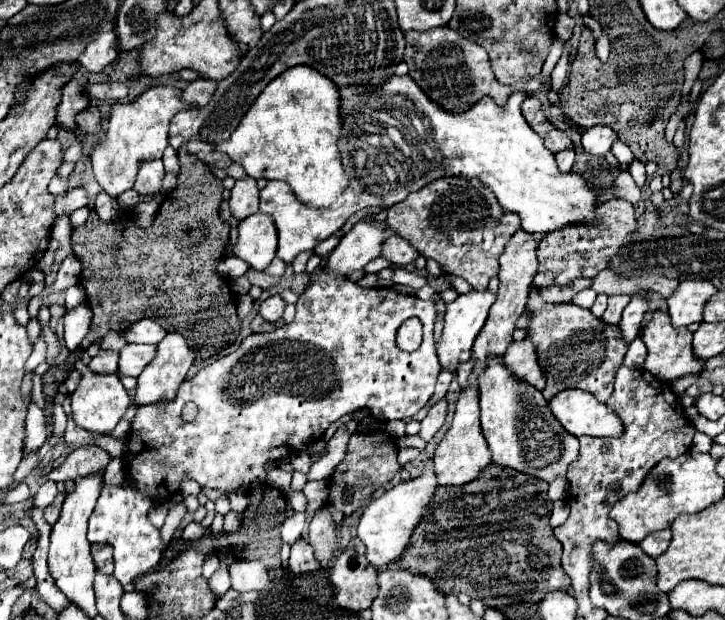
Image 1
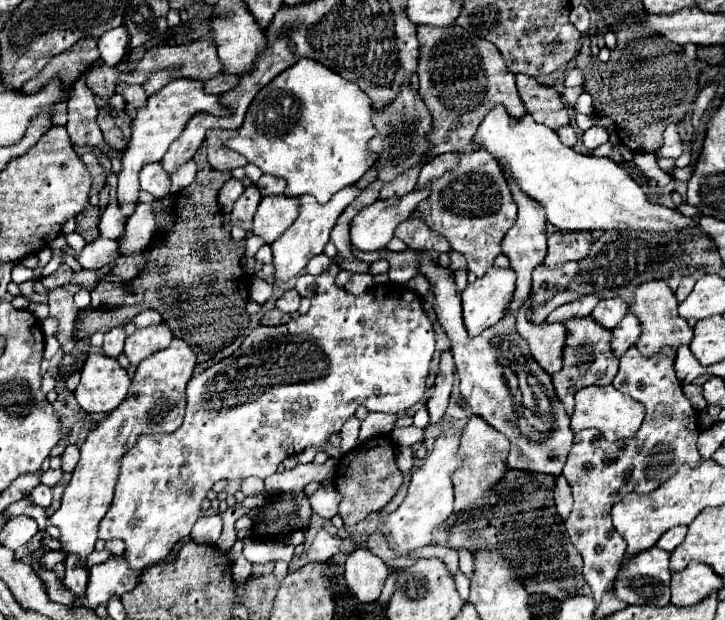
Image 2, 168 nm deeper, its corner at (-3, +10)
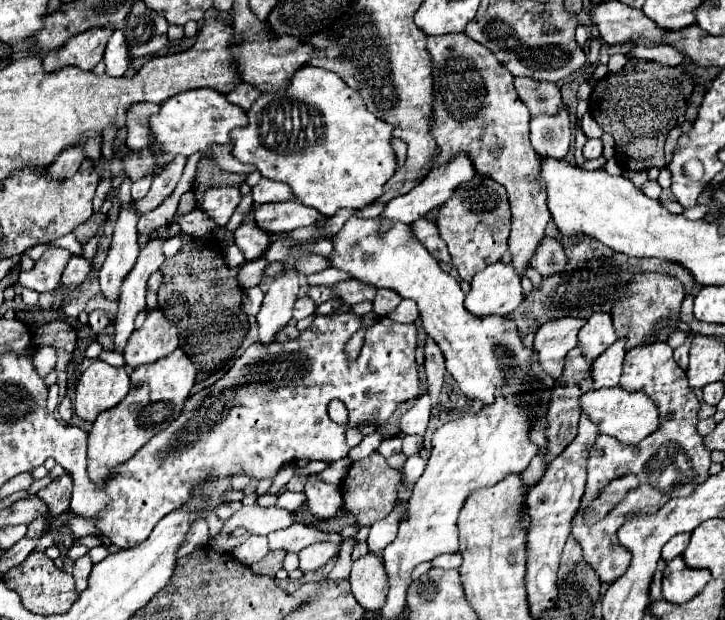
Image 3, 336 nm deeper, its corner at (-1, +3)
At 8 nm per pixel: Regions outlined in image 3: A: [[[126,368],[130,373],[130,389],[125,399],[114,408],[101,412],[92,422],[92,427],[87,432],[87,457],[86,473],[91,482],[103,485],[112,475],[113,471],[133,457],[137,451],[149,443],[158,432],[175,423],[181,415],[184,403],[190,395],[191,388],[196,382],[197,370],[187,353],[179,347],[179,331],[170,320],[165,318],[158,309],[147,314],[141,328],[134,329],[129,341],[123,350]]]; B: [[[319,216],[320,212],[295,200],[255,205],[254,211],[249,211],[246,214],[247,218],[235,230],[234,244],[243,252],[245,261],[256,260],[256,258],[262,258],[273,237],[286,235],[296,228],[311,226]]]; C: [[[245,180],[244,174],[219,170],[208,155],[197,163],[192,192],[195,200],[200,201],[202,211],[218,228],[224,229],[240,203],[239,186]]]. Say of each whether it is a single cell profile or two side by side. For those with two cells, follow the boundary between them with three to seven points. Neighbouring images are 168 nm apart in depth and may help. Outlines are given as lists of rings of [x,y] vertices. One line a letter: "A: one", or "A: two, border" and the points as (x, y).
A: two, border (178, 347), (171, 353), (150, 363), (129, 370)
B: two, border (254, 211), (254, 222), (273, 236)
C: two, border (238, 187), (210, 187), (199, 200)

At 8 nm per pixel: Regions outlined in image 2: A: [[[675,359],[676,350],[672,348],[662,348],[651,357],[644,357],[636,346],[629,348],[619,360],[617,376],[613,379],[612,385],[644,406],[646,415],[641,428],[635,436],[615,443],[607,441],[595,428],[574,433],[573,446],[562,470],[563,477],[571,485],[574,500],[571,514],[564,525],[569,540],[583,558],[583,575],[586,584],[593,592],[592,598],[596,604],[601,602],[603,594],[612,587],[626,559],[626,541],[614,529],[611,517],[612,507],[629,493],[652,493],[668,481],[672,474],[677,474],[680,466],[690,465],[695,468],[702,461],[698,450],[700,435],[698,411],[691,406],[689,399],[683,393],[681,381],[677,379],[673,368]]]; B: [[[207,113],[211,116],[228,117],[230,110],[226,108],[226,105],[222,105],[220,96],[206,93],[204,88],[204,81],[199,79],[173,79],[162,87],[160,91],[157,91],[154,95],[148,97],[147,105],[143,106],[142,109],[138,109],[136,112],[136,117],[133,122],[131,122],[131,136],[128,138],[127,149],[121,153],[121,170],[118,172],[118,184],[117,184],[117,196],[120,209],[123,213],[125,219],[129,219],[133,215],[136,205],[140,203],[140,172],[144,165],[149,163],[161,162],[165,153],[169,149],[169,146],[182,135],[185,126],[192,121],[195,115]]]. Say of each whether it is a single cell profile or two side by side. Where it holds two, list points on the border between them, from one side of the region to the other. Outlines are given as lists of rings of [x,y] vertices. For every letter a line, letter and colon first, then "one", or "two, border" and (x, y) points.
A: one
B: one

